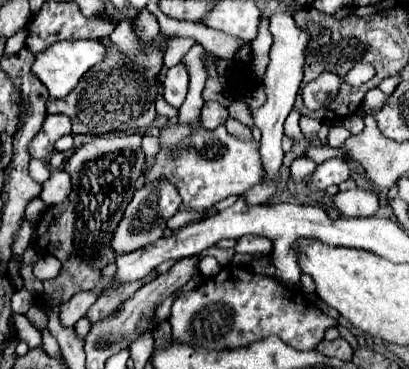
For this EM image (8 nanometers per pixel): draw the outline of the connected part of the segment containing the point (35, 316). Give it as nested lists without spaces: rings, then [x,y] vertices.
[[[32,306],[32,308],[26,312],[26,318],[30,318],[30,322],[32,322],[38,330],[44,330],[44,328],[46,328],[46,322],[44,322],[42,318],[48,318],[48,316],[46,316],[46,312],[44,312],[44,310],[40,310],[40,308]]]

